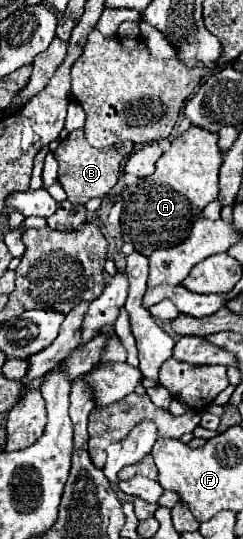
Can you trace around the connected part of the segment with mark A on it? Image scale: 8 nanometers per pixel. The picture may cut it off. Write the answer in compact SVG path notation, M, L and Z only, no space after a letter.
M189 127L159 157L157 171L153 175L137 179L133 185L125 187L121 229L123 229L123 239L133 243L135 251L149 257L151 251L155 249L173 247L185 241L189 235L187 223L191 207L193 215L201 215L203 207L215 201L219 191L217 175L223 163L217 139L219 135L213 135L211 131L201 131L201 127Z

